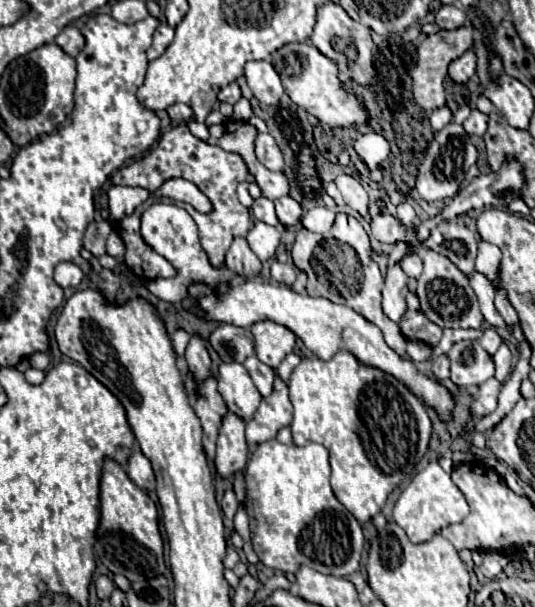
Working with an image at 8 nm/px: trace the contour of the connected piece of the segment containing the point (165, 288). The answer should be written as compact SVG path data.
M157 202L157 204L149 206L141 216L141 236L147 246L151 246L159 256L167 258L177 268L175 278L157 278L157 280L147 280L147 284L145 284L151 294L155 294L157 298L161 298L169 304L177 304L177 302L181 302L181 298L185 298L185 286L189 286L189 282L193 282L193 278L197 278L197 282L209 282L209 284L219 284L219 282L231 284L233 280L239 280L239 276L235 272L231 272L227 266L217 268L209 262L205 250L199 244L199 238L197 238L197 224L183 208L177 208L175 204Z

